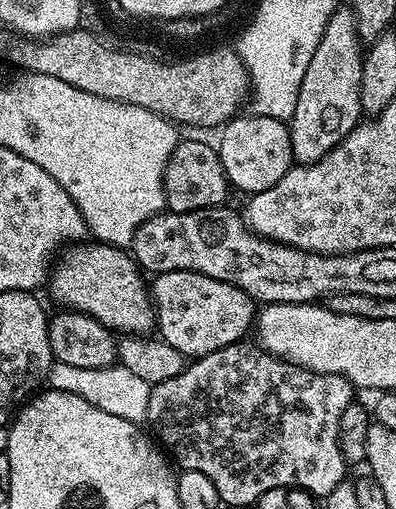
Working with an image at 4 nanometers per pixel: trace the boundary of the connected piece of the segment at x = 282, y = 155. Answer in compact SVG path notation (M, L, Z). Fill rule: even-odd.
M239 113L223 124L218 135L219 160L227 174L227 182L234 190L236 187L239 191L254 193L269 189L277 185L293 165L295 154L291 148L291 128L282 119Z

